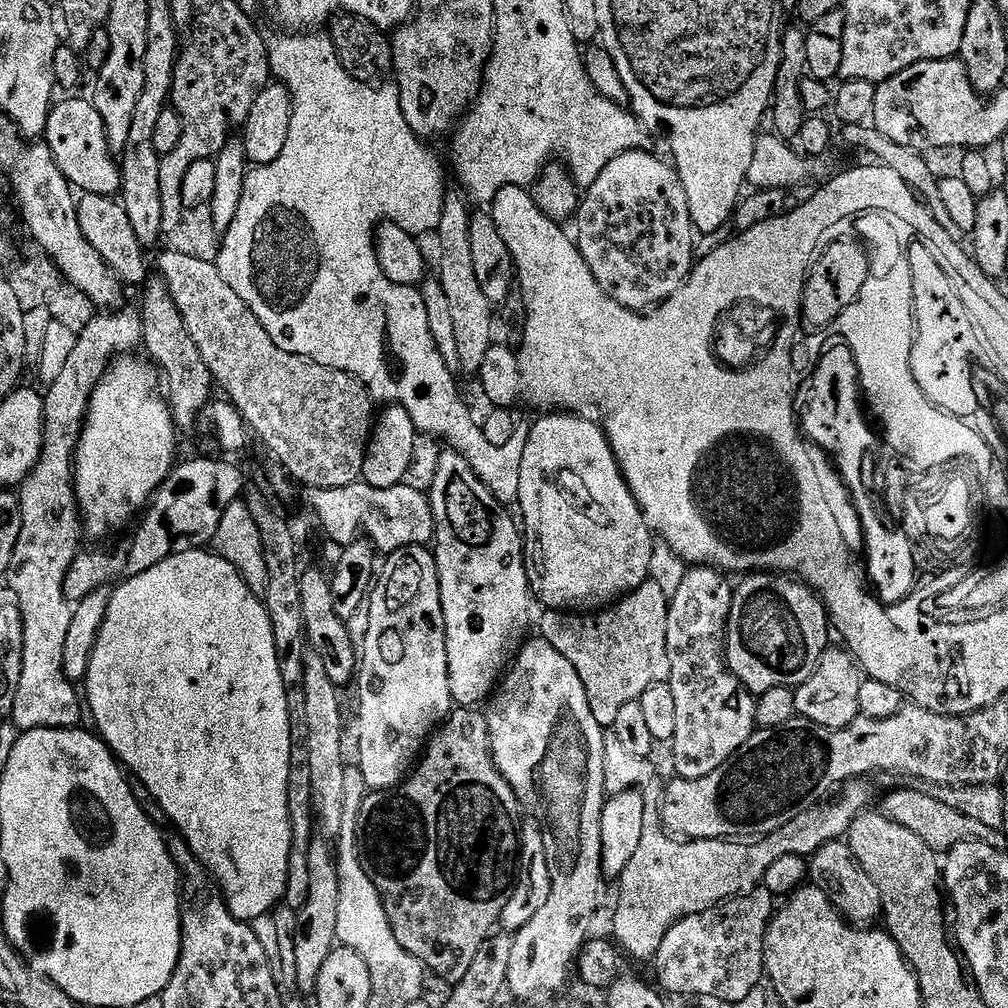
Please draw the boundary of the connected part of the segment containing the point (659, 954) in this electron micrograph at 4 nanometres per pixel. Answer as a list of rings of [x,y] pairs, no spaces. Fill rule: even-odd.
[[[753,891],[751,894],[737,894],[714,908],[697,910],[693,916],[682,917],[670,931],[664,934],[654,957],[656,976],[661,984],[659,987],[665,993],[677,988],[684,996],[709,996],[714,1002],[726,1003],[738,1003],[752,991],[759,989],[766,976],[762,945],[774,912],[758,912],[758,910],[774,910],[774,908],[758,908],[756,904],[758,904],[758,893]]]

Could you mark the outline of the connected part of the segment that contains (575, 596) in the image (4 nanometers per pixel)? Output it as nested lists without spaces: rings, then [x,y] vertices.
[[[544,414],[536,425],[528,428],[526,454],[522,454],[522,470],[520,471],[520,499],[518,501],[519,515],[522,517],[522,535],[524,537],[524,565],[528,575],[528,586],[533,597],[536,596],[548,610],[600,610],[605,606],[625,597],[638,586],[649,579],[650,554],[654,543],[654,533],[644,521],[644,515],[624,475],[620,473],[620,463],[614,458],[612,447],[608,444],[604,432],[595,420],[589,420],[579,414]]]

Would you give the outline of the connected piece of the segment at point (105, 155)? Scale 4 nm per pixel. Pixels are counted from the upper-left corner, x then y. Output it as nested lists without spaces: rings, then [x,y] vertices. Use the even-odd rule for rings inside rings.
[[[91,99],[53,103],[48,114],[46,143],[73,189],[84,194],[93,192],[99,196],[111,197],[120,192],[120,169],[117,161],[112,161],[114,153],[108,147],[104,123]]]

